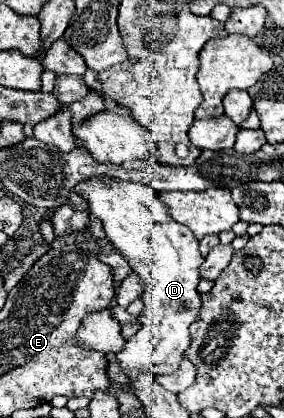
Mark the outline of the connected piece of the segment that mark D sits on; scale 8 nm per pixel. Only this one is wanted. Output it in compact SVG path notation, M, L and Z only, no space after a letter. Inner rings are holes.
M90 178L80 184L76 184L76 192L82 194L88 200L90 214L94 214L106 230L106 238L114 244L114 248L128 260L132 270L140 274L146 282L144 292L144 312L140 316L142 328L124 344L124 348L116 354L120 360L122 370L128 374L128 378L136 378L140 372L152 372L152 374L170 374L178 368L182 362L184 350L190 346L190 324L196 320L200 310L200 294L196 292L196 286L200 282L198 266L204 262L204 258L198 252L198 240L190 232L188 226L178 224L172 220L166 212L166 206L160 204L160 196L146 184L134 184L134 182L122 182L112 178Z

